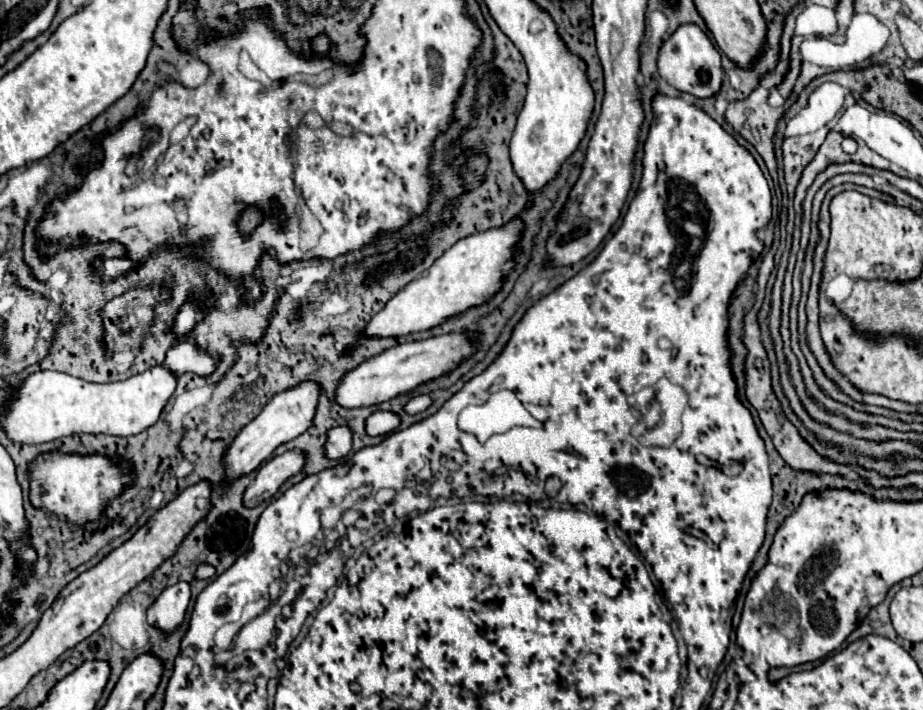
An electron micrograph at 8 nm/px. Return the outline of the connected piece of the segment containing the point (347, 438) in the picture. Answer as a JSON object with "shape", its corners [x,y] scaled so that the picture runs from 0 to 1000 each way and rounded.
{"shape":[[[362,600],[355,606],[351,639],[358,648],[373,645],[381,634],[381,606],[377,600]]]}

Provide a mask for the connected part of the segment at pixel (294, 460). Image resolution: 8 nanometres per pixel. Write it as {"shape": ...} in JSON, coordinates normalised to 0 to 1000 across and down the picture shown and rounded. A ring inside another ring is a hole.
{"shape":[[[323,634],[308,637],[306,642],[297,642],[286,656],[282,656],[275,679],[267,687],[262,699],[262,710],[267,715],[275,715],[284,710],[286,704],[295,701],[308,676],[312,676],[316,668],[325,665],[329,656],[329,642]]]}

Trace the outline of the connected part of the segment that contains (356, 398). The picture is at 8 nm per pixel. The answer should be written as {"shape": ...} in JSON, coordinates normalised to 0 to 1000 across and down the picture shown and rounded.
{"shape":[[[494,468],[475,473],[475,476],[431,485],[427,490],[416,493],[414,499],[397,504],[392,513],[377,521],[364,541],[362,563],[373,575],[390,575],[390,572],[405,572],[405,569],[418,566],[431,555],[446,552],[453,541],[462,535],[468,535],[488,524],[496,510],[501,510],[509,499],[511,499],[511,487],[507,485],[505,473]]]}

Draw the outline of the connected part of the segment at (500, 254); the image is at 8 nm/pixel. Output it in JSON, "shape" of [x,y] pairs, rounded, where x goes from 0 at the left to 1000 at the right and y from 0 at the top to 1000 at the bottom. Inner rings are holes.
{"shape":[[[561,310],[544,318],[544,321],[535,321],[535,324],[527,324],[520,330],[511,330],[501,335],[498,341],[494,341],[488,352],[483,352],[464,380],[464,389],[459,386],[457,392],[440,400],[431,414],[427,414],[420,428],[401,451],[397,470],[399,473],[436,473],[436,470],[444,470],[444,468],[455,468],[455,465],[464,465],[468,459],[475,459],[477,454],[481,454],[483,448],[490,448],[503,437],[507,437],[509,431],[522,428],[527,425],[535,411],[542,408],[542,397],[544,392],[555,380],[557,369],[553,363],[555,358],[555,346],[561,341],[566,315]]]}

